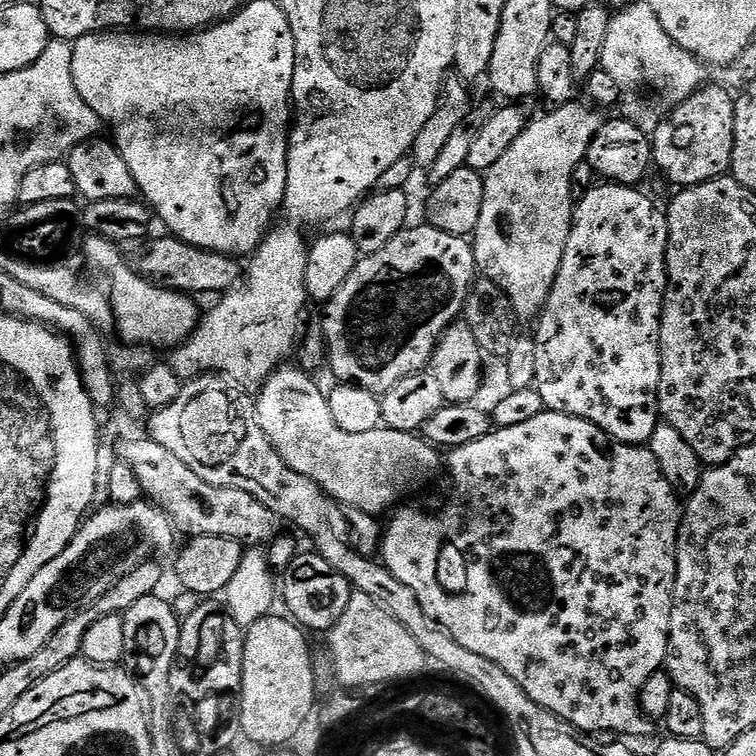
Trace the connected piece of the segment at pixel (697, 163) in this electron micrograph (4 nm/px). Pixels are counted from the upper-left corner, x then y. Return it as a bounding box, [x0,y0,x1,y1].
[650,84,736,188]

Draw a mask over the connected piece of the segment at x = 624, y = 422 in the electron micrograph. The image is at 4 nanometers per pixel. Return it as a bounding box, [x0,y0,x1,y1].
[534,183,668,445]

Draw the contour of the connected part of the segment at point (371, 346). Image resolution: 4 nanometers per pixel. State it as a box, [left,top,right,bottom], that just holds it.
[322,222,478,390]

